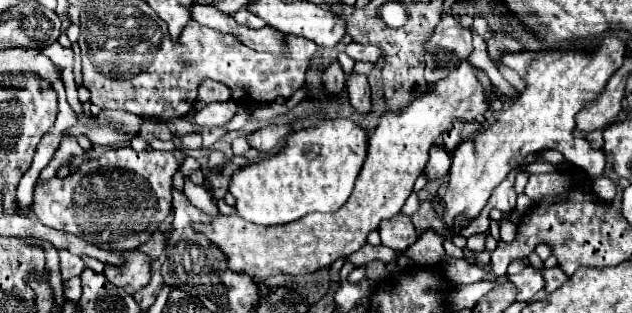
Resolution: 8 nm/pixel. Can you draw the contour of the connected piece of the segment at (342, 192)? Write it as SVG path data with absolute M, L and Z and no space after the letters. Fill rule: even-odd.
M349 119L317 121L311 129L295 131L281 153L231 175L229 193L235 197L235 211L257 225L283 225L315 211L333 213L349 199L365 153L367 139L359 125Z

